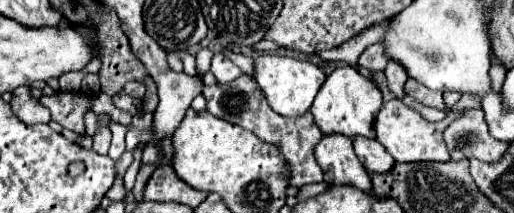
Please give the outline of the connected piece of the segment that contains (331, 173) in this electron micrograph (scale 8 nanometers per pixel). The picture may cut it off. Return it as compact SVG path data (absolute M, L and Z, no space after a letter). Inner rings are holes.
M326 135L314 149L316 161L330 185L348 185L364 193L372 193L372 181L364 165L358 161L352 141L344 135Z

